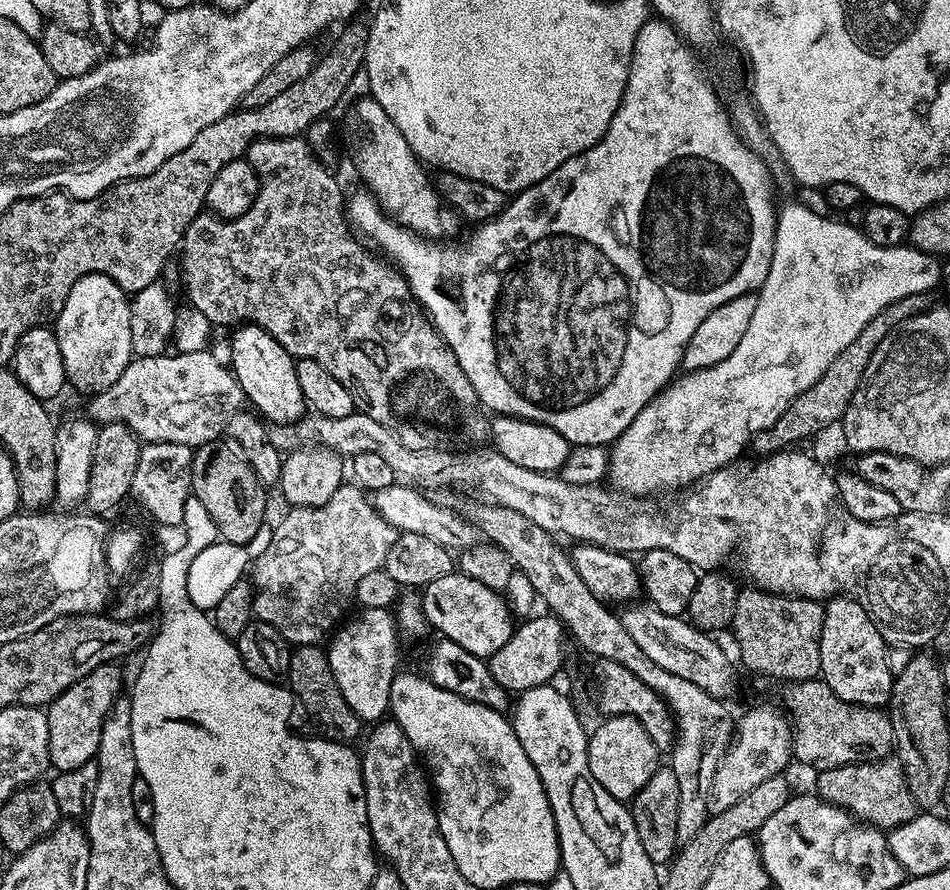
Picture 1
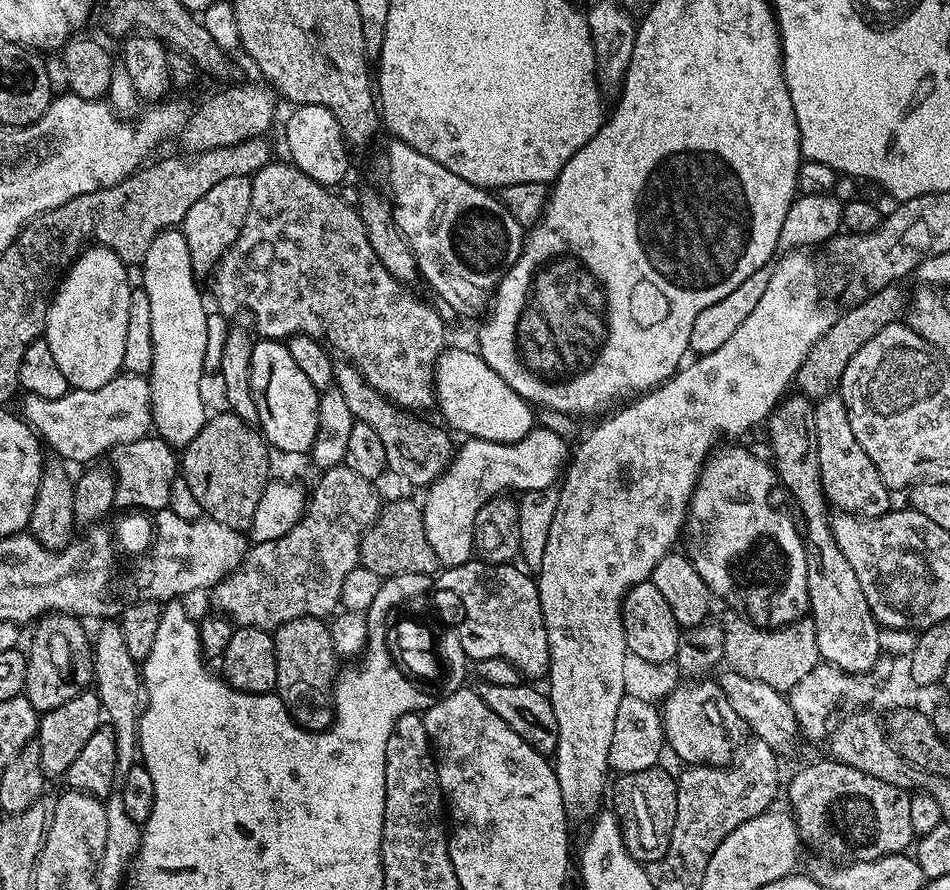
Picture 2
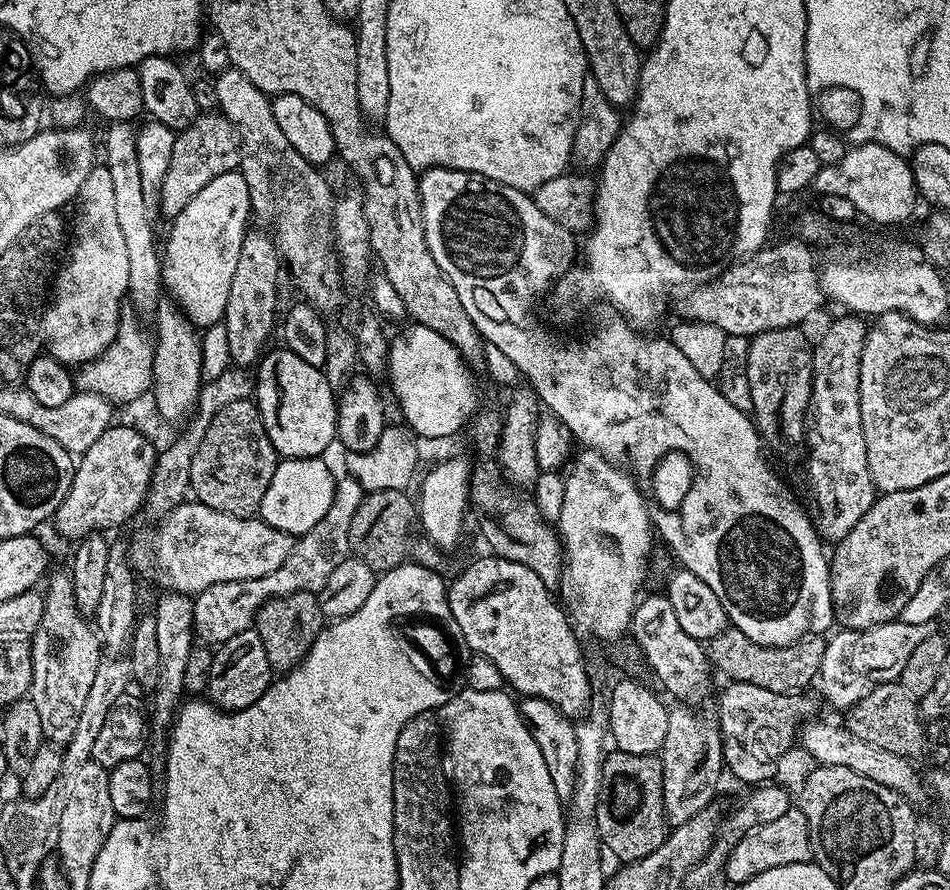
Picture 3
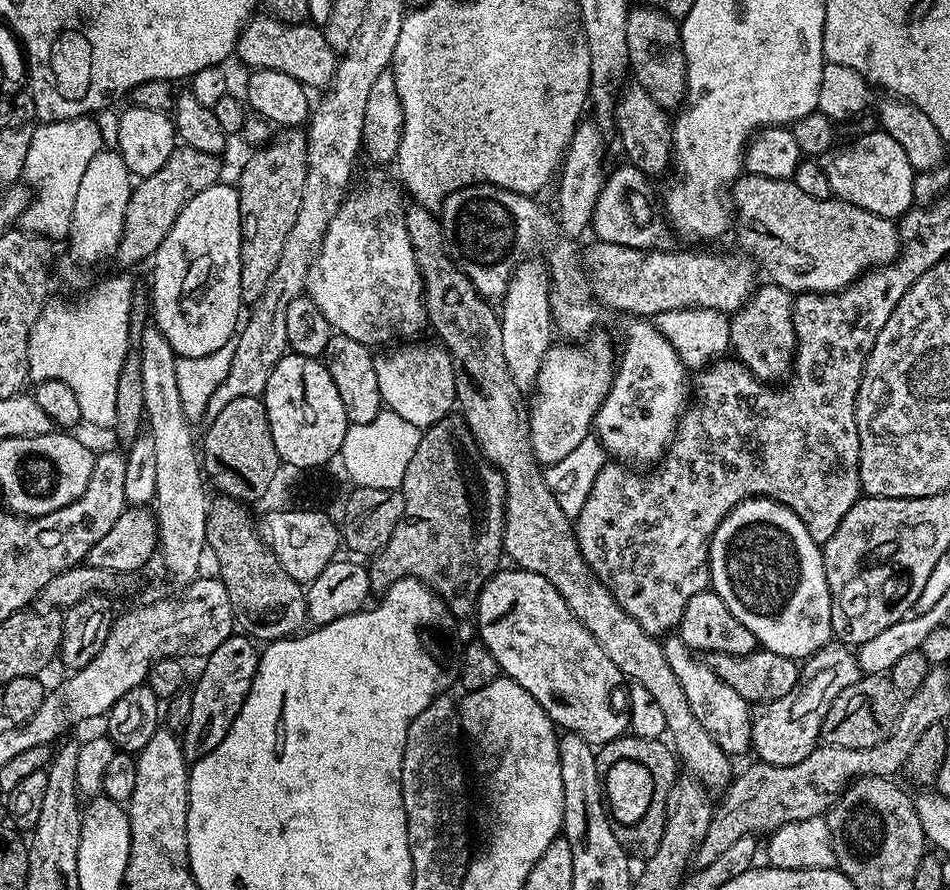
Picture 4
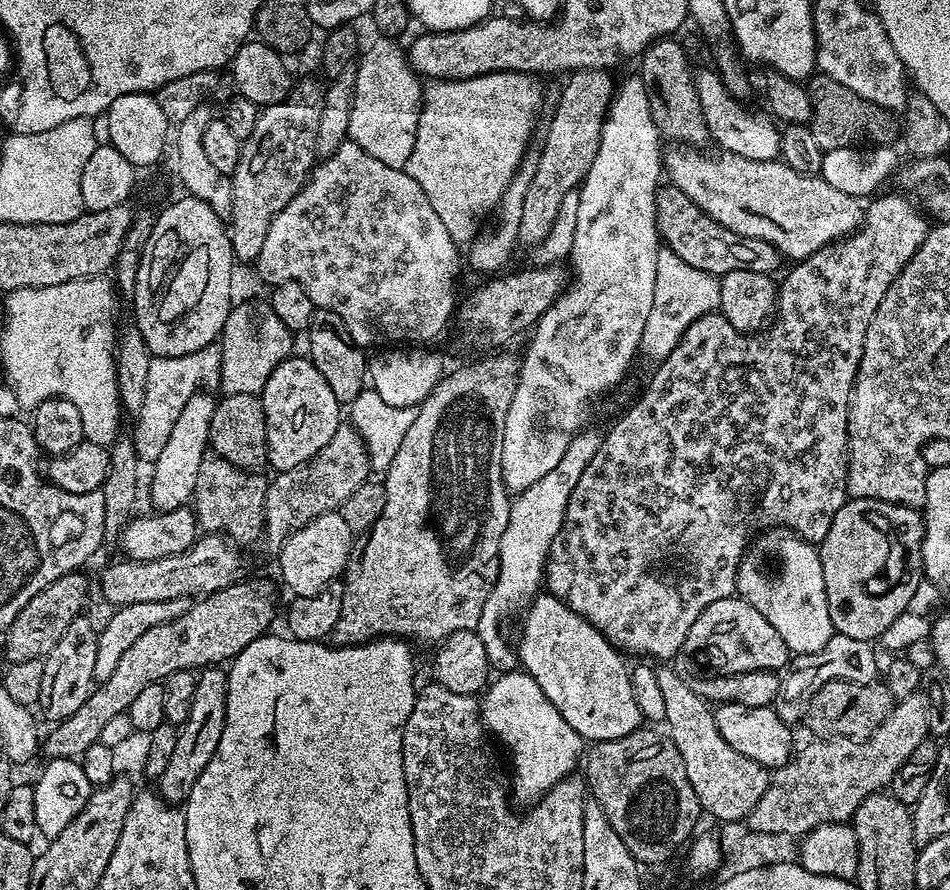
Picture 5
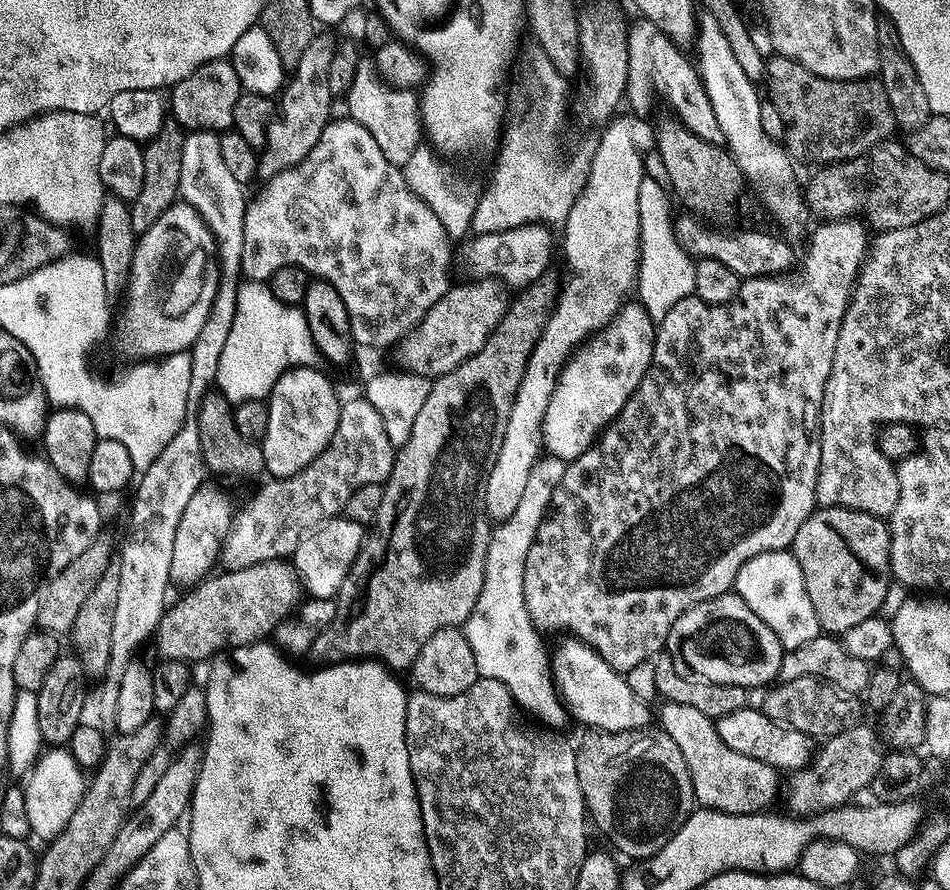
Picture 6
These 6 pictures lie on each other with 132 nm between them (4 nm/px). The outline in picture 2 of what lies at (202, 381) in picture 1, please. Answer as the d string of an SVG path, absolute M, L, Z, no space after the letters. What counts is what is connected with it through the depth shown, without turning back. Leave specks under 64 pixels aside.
M121 374L114 377L110 382L106 382L106 386L98 386L98 390L78 390L77 388L71 389L62 398L38 398L38 394L27 394L24 399L24 412L22 411L22 419L41 441L49 449L53 448L55 455L65 462L80 464L79 466L87 465L89 462L96 462L100 455L107 453L109 450L116 447L117 444L125 444L126 442L138 442L143 436L149 435L153 431L152 422L152 404L151 404L151 386L149 381L143 375L129 375Z

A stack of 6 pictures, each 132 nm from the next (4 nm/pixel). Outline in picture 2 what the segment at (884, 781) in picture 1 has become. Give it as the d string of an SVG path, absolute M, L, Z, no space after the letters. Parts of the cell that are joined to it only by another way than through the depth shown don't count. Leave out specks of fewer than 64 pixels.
M825 758L825 760L816 760L813 764L808 764L805 768L800 768L792 776L792 781L787 781L786 796L788 792L788 800L792 803L790 807L791 815L794 817L796 827L800 830L800 835L805 841L808 840L821 852L821 857L836 858L832 856L848 856L849 861L854 860L873 860L874 858L882 858L883 856L895 856L897 854L904 854L913 847L914 835L911 830L910 824L910 802L912 801L911 795L905 789L898 786L890 786L890 782L882 782L878 778L870 778L870 774L862 774L862 770L854 770L845 764L839 764L837 760Z

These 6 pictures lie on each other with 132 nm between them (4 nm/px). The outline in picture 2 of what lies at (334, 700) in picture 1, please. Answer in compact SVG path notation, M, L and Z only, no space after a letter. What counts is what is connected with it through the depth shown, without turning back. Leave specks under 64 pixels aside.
M318 617L294 618L272 632L272 641L278 662L275 695L300 728L308 732L327 732L336 719L334 689L338 675L331 627Z

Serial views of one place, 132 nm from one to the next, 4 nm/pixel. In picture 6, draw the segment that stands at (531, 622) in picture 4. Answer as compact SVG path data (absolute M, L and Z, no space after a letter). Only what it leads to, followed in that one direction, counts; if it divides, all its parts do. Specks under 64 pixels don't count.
M575 638L566 640L560 653L554 656L554 672L563 699L576 711L581 722L592 730L604 732L634 732L649 727L649 705L630 690L627 679L615 672L588 644Z

